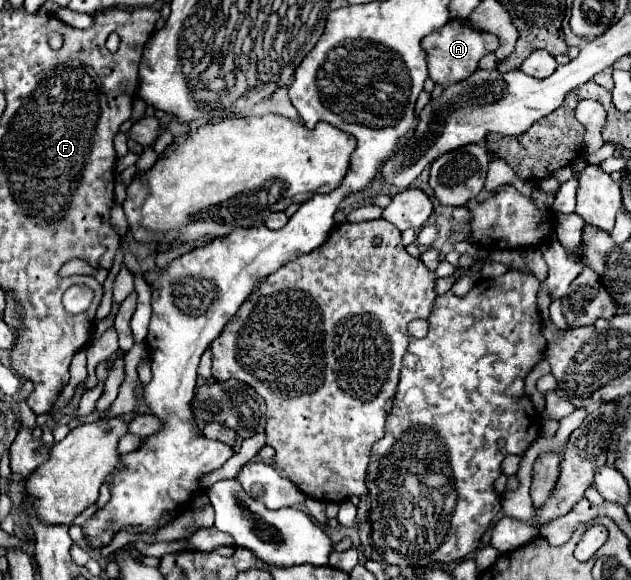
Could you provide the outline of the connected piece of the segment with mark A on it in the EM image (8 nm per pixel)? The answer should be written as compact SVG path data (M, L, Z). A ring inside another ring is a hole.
M452 19L438 31L426 35L422 39L422 47L428 51L428 73L434 83L440 83L442 87L448 87L450 83L462 81L468 75L472 75L478 69L478 61L486 55L498 49L498 37L490 33L476 31L468 25L466 19Z

